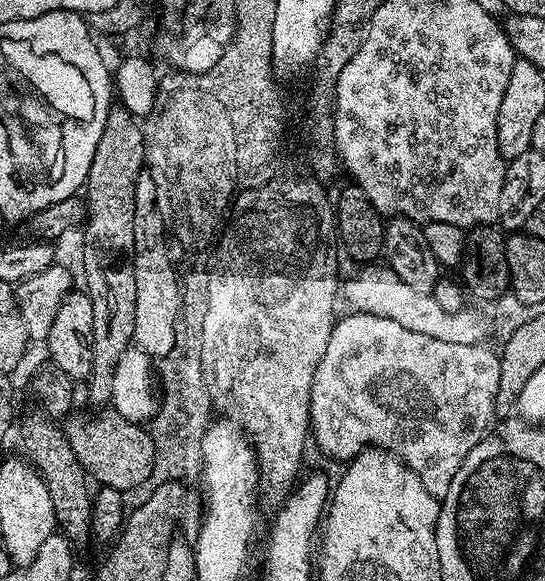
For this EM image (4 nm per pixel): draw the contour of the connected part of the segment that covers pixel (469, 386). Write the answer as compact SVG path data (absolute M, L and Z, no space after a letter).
M352 312L348 316L341 315L336 323L332 326L332 333L330 340L326 342L326 354L322 354L322 362L318 362L318 370L314 374L314 382L312 383L312 393L310 394L310 402L308 403L308 419L310 421L310 436L316 444L328 456L333 456L336 460L347 462L356 456L358 453L364 451L366 448L382 448L386 452L395 454L400 463L407 466L411 472L418 474L418 478L422 482L422 486L426 486L426 490L430 490L430 494L435 500L443 500L446 490L450 490L450 482L454 482L454 474L458 474L458 470L462 466L462 462L466 462L466 454L470 454L470 450L474 450L474 446L478 446L478 442L483 436L487 436L490 429L493 427L494 419L497 415L496 410L496 395L498 394L498 382L500 381L500 356L497 353L492 353L488 346L484 344L471 344L470 346L458 346L458 342L442 342L442 338L430 338L430 334L417 334L415 330L406 330L406 326L398 326L398 322L390 322L390 318L378 318L371 316L365 312Z

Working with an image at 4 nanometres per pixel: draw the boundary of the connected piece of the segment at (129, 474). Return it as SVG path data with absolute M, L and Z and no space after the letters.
M114 410L97 412L100 412L97 416L69 415L63 425L70 450L74 450L85 473L93 481L100 480L96 482L103 487L117 488L122 494L128 494L131 488L136 488L139 484L147 485L152 478L156 453L151 431L135 420L122 418Z

